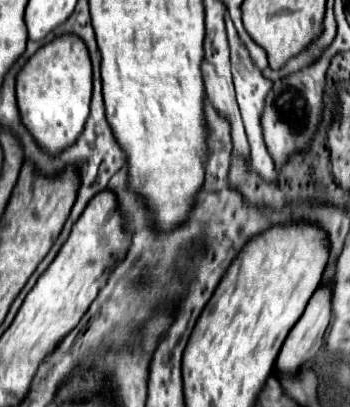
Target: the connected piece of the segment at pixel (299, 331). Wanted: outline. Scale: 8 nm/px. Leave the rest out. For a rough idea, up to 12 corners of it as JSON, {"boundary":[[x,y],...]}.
{"boundary":[[331,282],[311,296],[277,356],[295,374],[317,354],[331,320]]}

